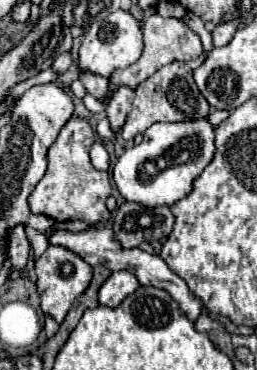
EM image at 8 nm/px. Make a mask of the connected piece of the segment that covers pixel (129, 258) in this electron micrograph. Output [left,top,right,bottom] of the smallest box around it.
[50,224,202,322]

